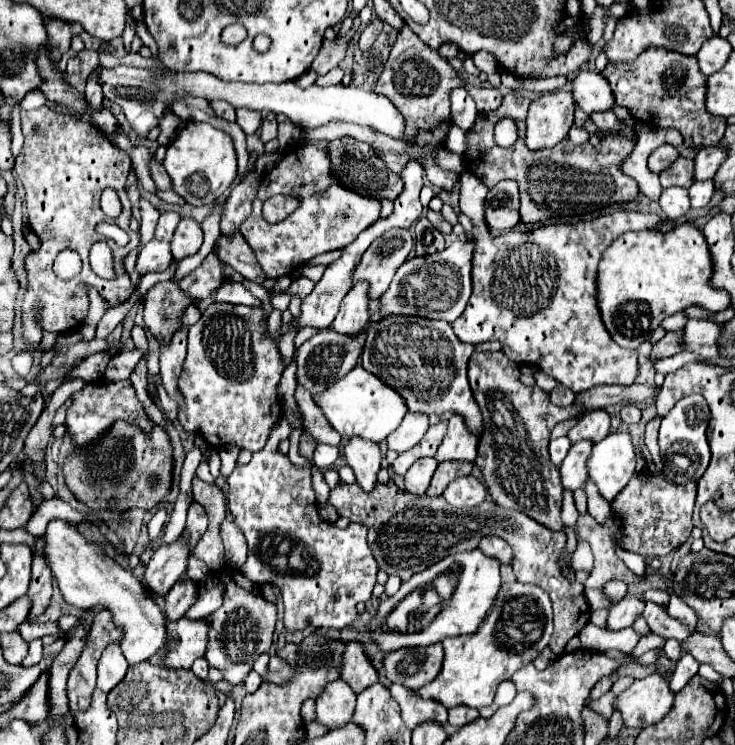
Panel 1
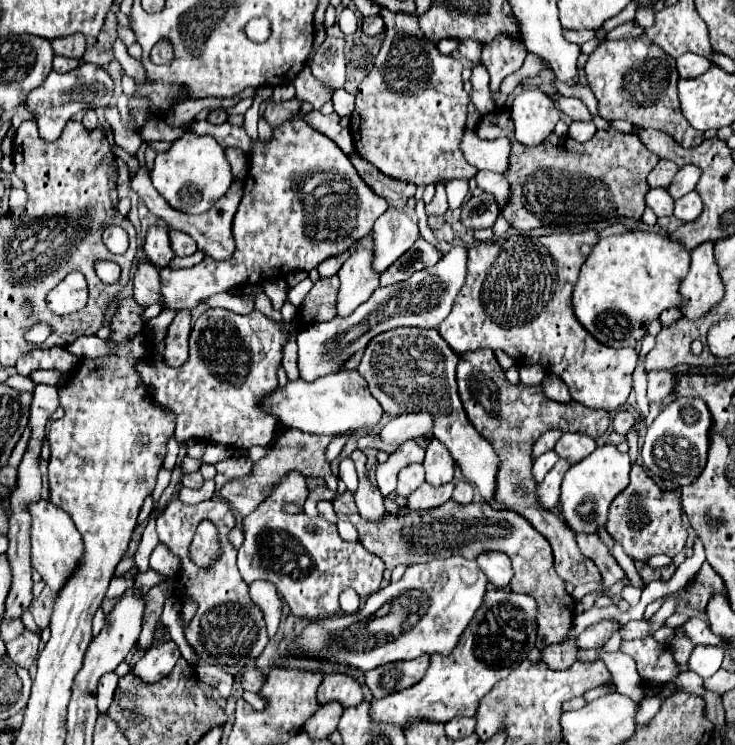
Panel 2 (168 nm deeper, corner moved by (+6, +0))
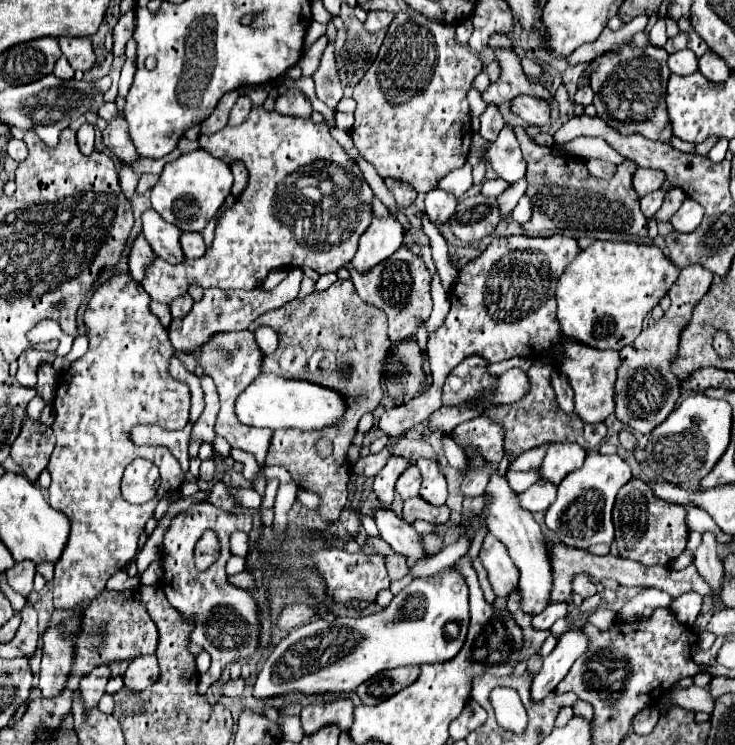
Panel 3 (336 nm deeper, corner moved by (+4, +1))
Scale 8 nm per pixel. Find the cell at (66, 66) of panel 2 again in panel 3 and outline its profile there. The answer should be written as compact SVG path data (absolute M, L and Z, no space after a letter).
M58 58L56 66L54 66L54 74L56 74L58 78L62 78L62 80L70 80L70 78L74 76L74 68L68 64L66 58Z

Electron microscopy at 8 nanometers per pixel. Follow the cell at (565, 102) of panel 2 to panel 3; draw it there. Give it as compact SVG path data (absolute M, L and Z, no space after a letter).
M496 52L496 58L502 66L502 76L496 84L490 84L484 92L482 98L486 102L494 102L494 104L502 104L504 100L512 100L520 94L528 94L528 96L538 96L544 98L546 102L552 102L552 94L548 92L548 88L544 88L540 82L532 82L526 78L522 66L520 66L520 58L514 52Z

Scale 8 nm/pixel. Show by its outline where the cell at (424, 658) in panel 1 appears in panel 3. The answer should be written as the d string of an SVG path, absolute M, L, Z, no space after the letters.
M402 666L394 670L384 670L382 674L376 674L374 678L362 682L356 692L362 698L362 704L378 704L392 694L400 692L402 688L410 686L420 676L420 666Z

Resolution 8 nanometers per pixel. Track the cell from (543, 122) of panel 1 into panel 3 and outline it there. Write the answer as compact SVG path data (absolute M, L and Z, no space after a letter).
M518 96L512 100L512 110L532 126L546 126L550 122L550 106L542 98Z

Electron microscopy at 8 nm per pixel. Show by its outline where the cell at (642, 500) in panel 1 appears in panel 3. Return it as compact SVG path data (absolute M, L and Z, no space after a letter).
M640 478L630 480L618 492L614 504L614 526L616 526L616 546L622 558L636 560L644 566L668 564L672 558L680 556L686 548L688 526L686 526L686 510L680 504L670 504L658 498L646 482Z

